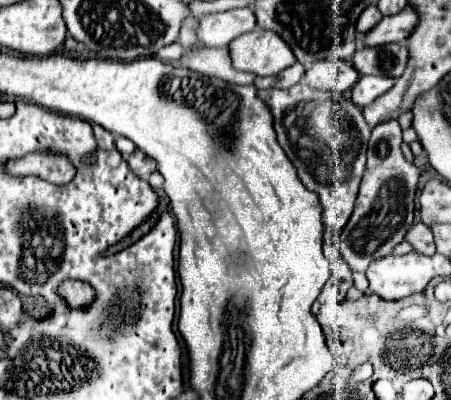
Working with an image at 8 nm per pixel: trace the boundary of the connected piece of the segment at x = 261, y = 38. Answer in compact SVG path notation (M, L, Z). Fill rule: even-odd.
M265 29L251 31L231 41L229 53L237 71L255 75L277 75L295 63L295 55L285 41Z

